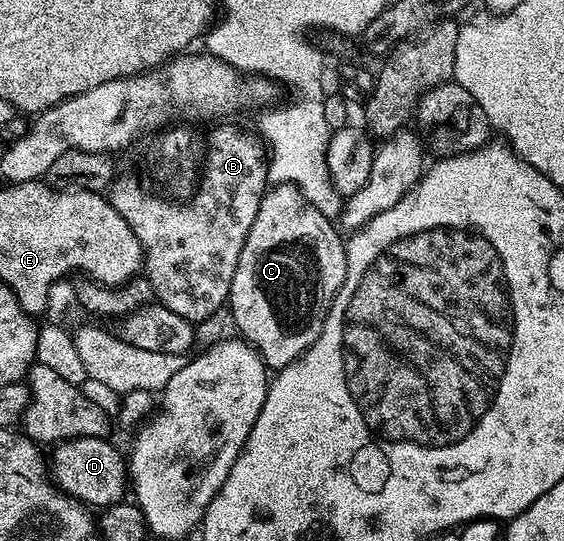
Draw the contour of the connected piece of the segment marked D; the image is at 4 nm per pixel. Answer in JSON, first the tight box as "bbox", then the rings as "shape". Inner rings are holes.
{"bbox":[47,437,127,509],"shape":[[[79,437],[52,448],[53,456],[47,459],[47,470],[58,489],[84,503],[86,508],[104,509],[122,502],[127,495],[127,459],[117,452],[117,447],[108,438]]]}

